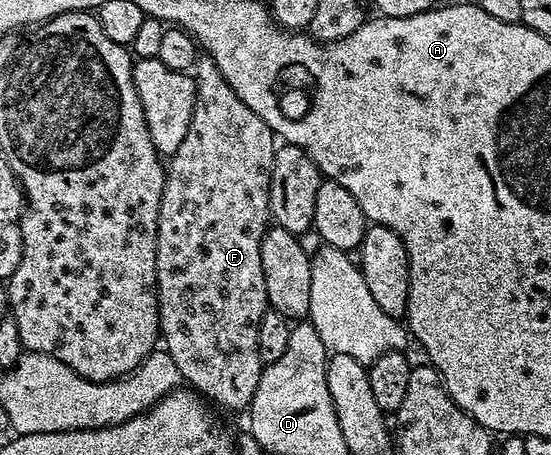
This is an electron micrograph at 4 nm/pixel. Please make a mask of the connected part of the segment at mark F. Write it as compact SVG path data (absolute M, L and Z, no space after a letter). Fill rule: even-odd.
M197 57L194 77L196 79L194 116L190 116L190 128L186 132L186 140L182 140L178 152L174 152L167 159L162 204L158 208L158 220L156 221L156 299L160 313L160 338L163 349L168 351L174 364L178 364L181 379L191 389L217 407L220 405L225 406L228 410L244 412L252 405L262 369L262 363L258 356L258 324L265 312L270 309L267 300L266 279L262 272L260 242L270 227L272 217L268 201L270 200L272 165L278 149L278 142L272 129L262 120L262 116L250 112L250 108L246 108L246 104L242 104L242 100L238 100L234 88L230 88L230 84L226 84L222 72L218 72L218 64L214 64L212 58Z

